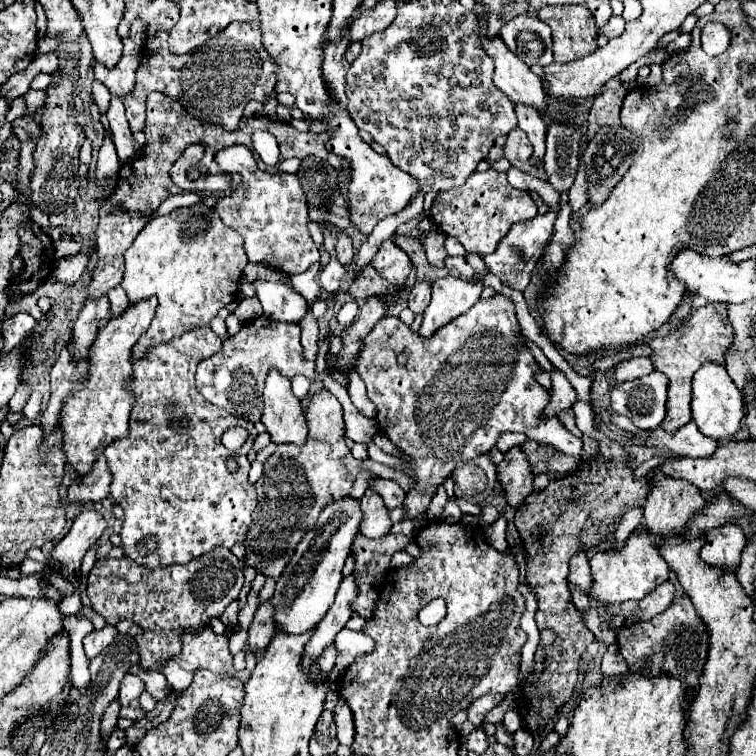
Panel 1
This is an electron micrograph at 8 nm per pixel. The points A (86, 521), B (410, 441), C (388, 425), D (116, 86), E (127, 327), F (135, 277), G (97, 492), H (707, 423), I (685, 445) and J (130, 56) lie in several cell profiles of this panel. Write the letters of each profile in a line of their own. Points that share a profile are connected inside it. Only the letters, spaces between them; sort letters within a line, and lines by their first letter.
A
B C
D J
E
F
G
H
I

